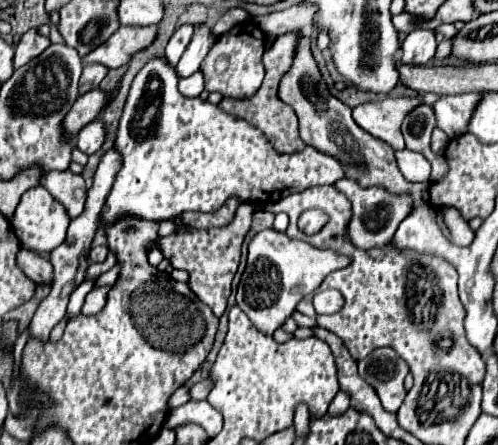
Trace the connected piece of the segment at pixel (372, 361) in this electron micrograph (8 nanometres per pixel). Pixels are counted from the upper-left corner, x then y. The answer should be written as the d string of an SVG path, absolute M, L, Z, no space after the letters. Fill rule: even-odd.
M380 347L358 361L358 371L374 373L374 379L390 379L390 413L396 413L406 397L404 379L410 371L406 361L392 347Z

